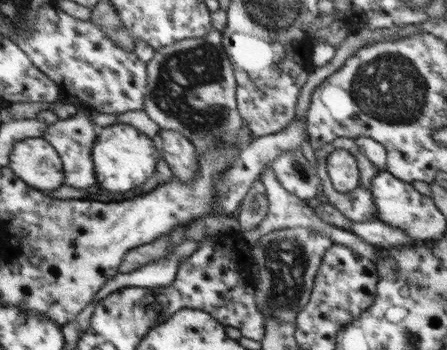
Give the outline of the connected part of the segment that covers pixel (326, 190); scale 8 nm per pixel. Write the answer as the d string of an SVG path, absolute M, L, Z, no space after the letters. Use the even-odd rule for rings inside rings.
M316 151L317 175L321 179L320 197L330 206L338 208L351 221L374 221L376 206L374 206L374 196L366 179L356 189L345 194L336 191L336 188L330 185L326 175L326 159L330 155L330 153Z

